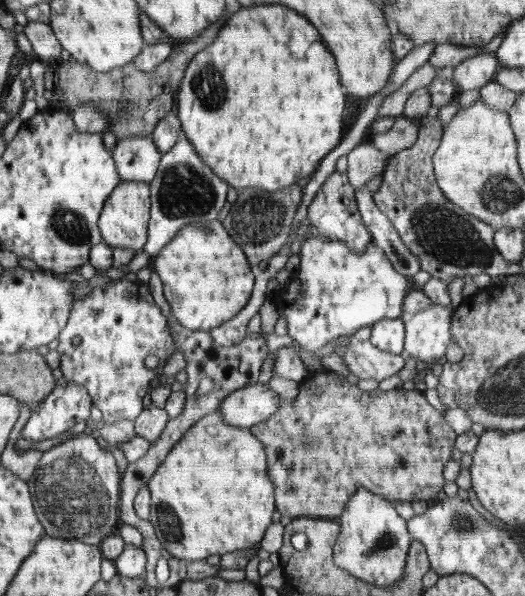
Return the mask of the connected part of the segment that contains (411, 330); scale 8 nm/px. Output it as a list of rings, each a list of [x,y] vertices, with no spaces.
[[[431,304],[428,309],[423,309],[420,313],[408,316],[403,319],[405,323],[405,344],[403,349],[408,351],[410,357],[425,363],[425,367],[431,367],[433,363],[444,357],[446,347],[452,341],[451,321],[454,311],[442,307],[441,305]]]

